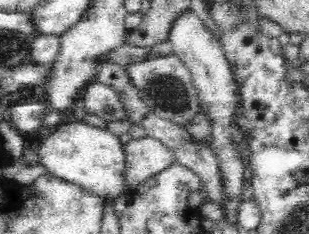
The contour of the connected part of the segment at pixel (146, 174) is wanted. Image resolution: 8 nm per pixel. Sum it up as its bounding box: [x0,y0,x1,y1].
[124,138,175,192]

